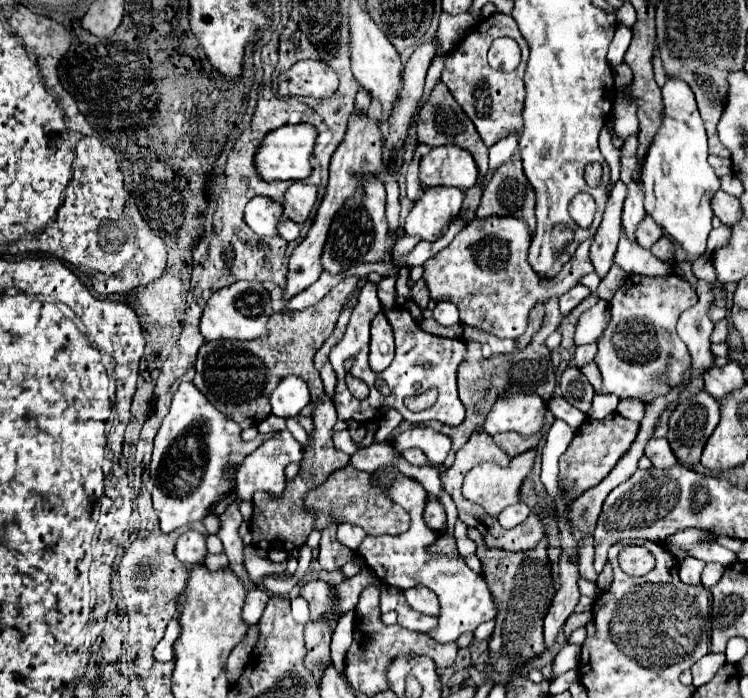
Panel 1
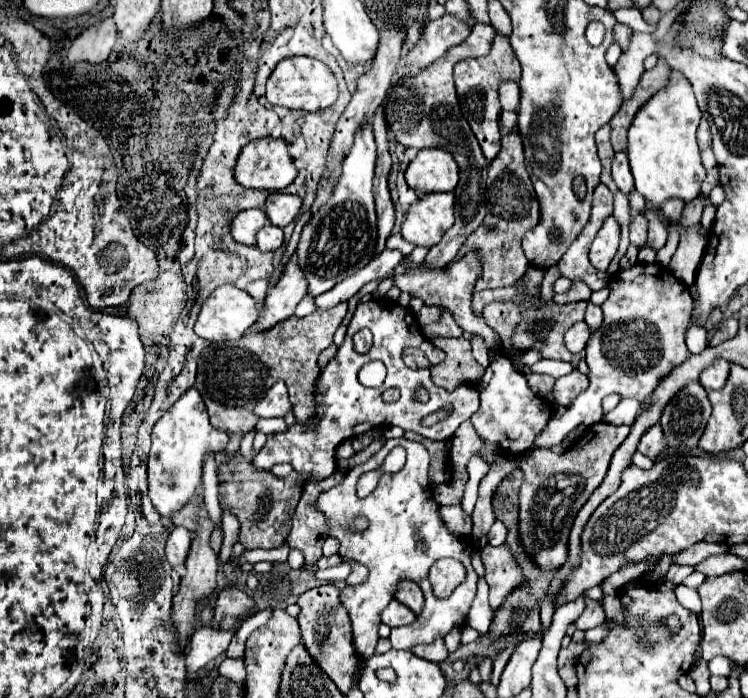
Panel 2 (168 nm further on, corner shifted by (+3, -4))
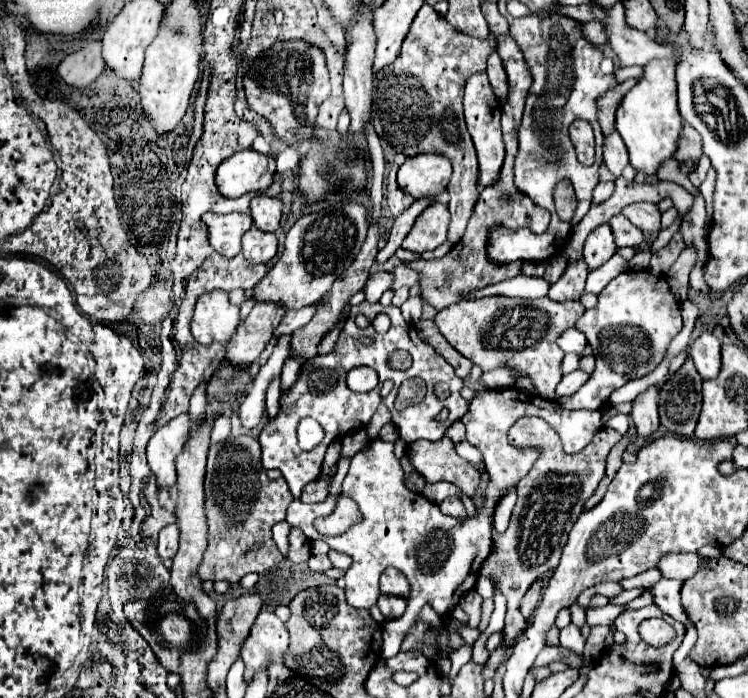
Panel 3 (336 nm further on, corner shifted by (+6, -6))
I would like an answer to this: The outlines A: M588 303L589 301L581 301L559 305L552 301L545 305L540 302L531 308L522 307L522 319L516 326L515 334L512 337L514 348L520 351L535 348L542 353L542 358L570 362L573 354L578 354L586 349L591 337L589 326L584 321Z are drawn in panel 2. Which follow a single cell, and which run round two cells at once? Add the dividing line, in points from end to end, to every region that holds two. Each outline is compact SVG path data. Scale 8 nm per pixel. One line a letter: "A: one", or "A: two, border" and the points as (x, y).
A: two, border (583, 319), (576, 321), (565, 332), (563, 337), (565, 347), (572, 354)

